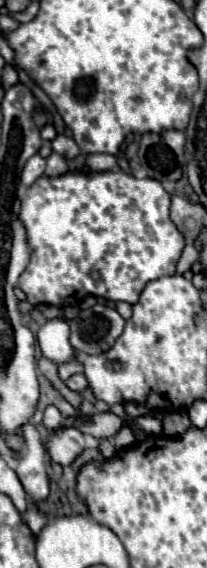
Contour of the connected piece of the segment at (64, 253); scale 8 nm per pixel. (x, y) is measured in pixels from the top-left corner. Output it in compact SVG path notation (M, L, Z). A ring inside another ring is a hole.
M104 171L104 173L64 173L60 177L42 177L38 179L30 189L26 199L22 201L22 223L26 227L28 239L30 239L30 263L28 269L20 275L20 289L26 293L28 303L36 305L36 303L46 303L46 305L78 305L84 299L84 289L90 295L96 297L104 297L108 301L126 301L130 305L138 303L140 293L144 291L146 283L166 277L166 275L174 275L176 273L176 263L180 259L180 253L184 249L184 235L178 231L178 227L174 225L174 221L170 219L170 195L164 191L164 187L160 185L160 181L156 179L136 179L134 175L128 175L124 171Z

